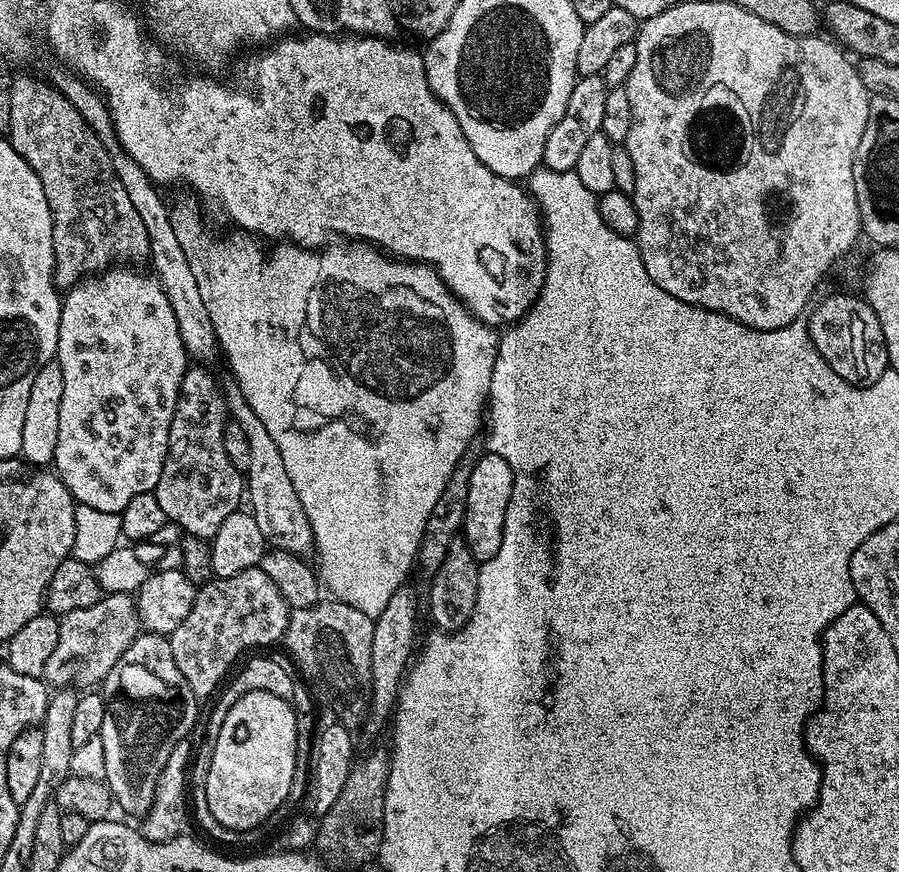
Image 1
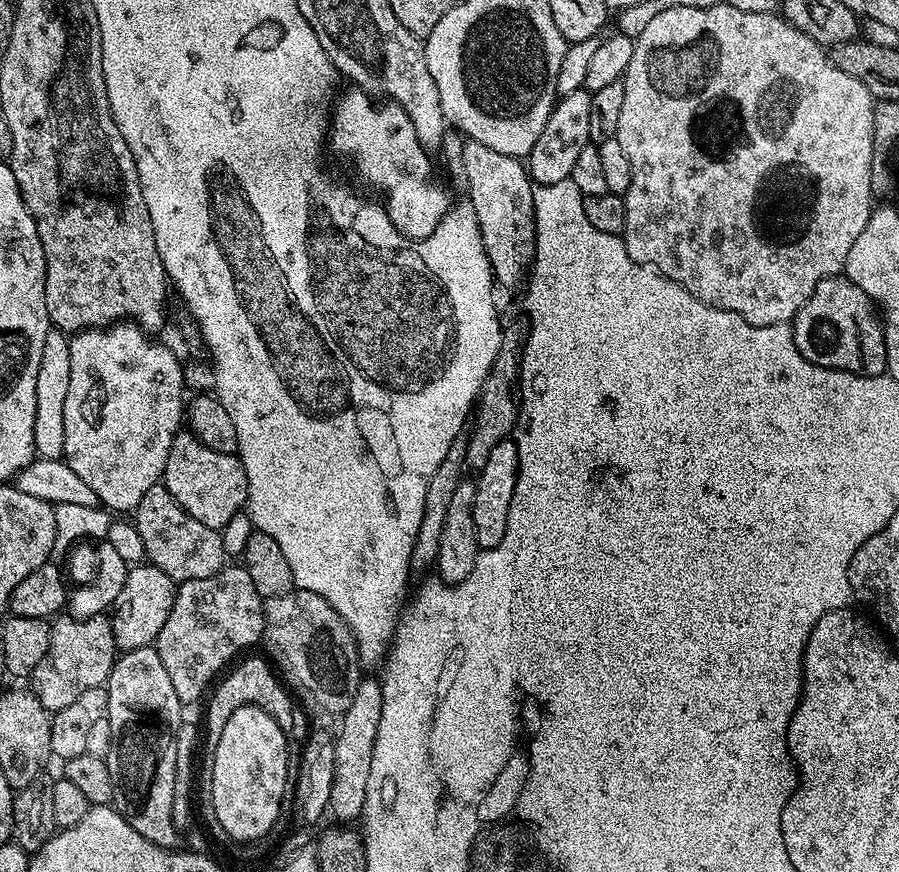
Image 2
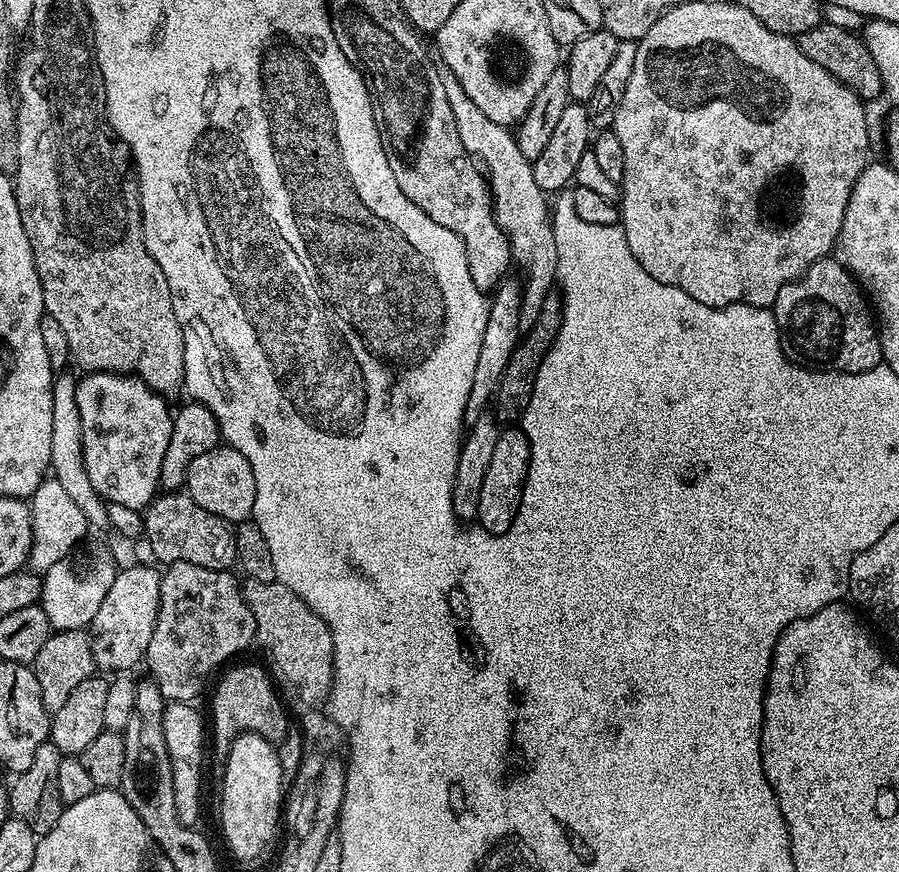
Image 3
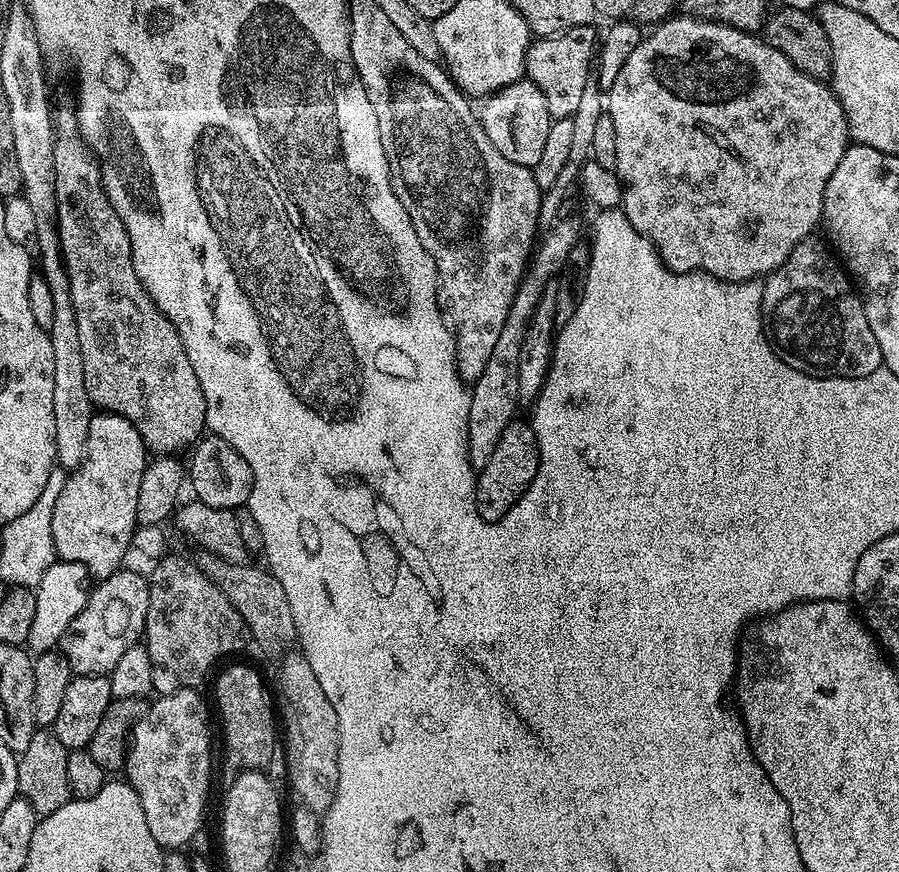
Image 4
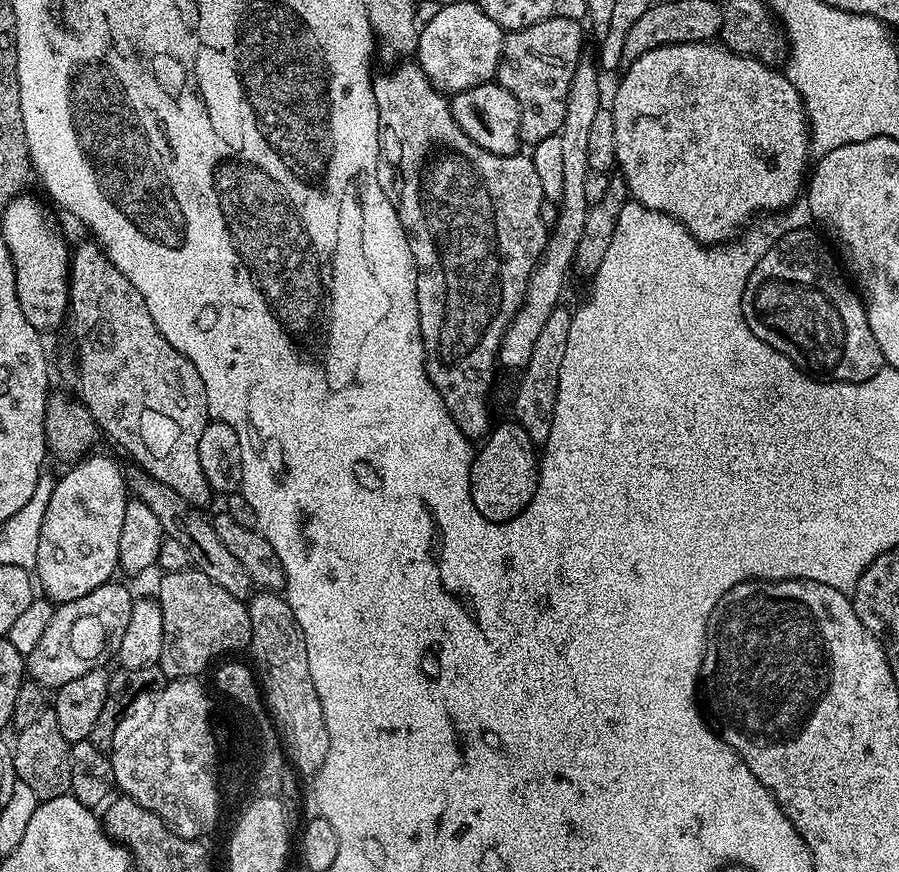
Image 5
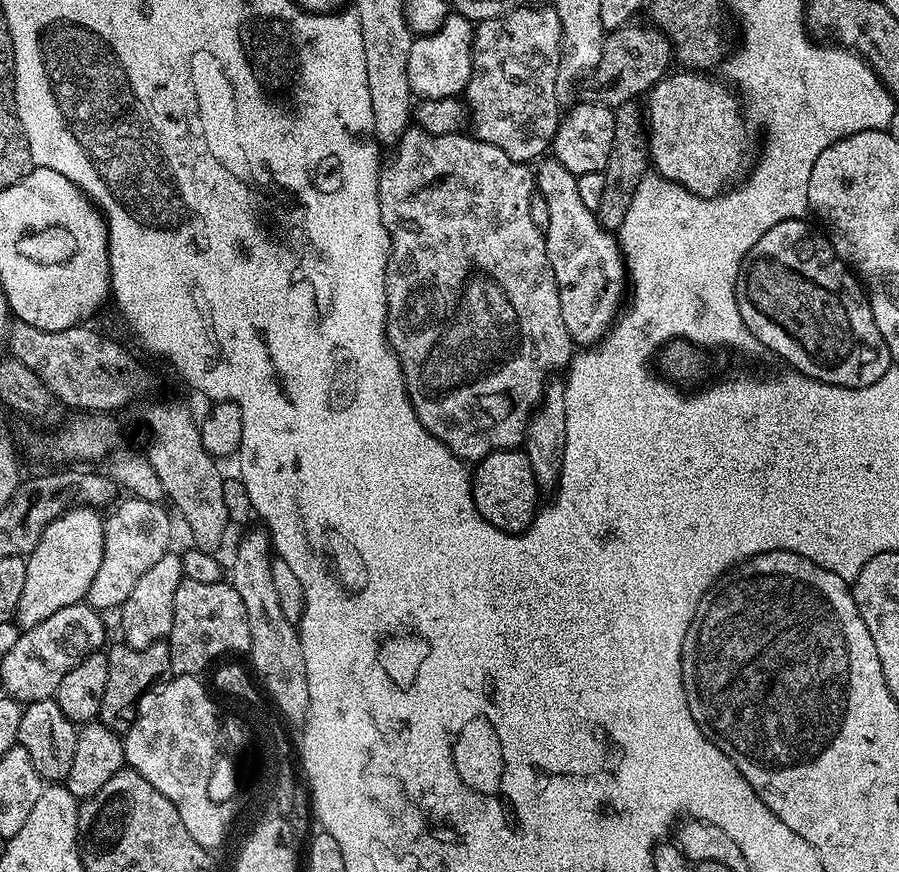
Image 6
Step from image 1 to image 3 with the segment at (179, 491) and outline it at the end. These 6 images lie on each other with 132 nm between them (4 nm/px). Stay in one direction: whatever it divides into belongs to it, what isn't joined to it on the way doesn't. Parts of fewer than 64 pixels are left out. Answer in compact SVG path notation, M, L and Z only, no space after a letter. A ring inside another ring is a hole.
M217 446L206 454L192 458L188 467L186 494L210 514L229 522L244 522L251 517L256 497L254 470L238 450L227 446Z

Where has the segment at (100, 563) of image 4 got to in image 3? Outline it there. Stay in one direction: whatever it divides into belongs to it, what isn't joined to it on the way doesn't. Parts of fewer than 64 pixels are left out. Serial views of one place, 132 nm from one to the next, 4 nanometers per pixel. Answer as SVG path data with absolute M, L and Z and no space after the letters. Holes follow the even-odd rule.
M89 372L79 377L76 386L78 410L82 420L82 446L85 452L85 464L88 467L90 482L94 490L108 504L147 509L160 488L162 458L166 455L166 446L170 446L173 409L161 393L140 381L135 374L118 372Z

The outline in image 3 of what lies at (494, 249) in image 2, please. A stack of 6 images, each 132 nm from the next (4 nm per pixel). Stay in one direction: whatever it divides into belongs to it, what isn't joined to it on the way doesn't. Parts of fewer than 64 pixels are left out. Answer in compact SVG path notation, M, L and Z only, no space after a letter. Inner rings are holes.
M441 67L440 77L442 86L446 89L446 102L450 102L450 110L454 110L458 138L462 138L462 146L468 155L479 161L486 173L488 186L492 190L492 210L496 213L496 225L508 239L508 248L512 251L511 263L520 267L519 275L522 277L524 290L520 331L526 333L534 326L538 310L542 310L556 284L558 250L550 219L549 197L538 186L538 182L534 182L532 161L522 154L515 135L505 125L490 122L490 118L486 118L486 114L482 114L482 110L478 110L478 106L470 102L458 78L454 78L449 68Z

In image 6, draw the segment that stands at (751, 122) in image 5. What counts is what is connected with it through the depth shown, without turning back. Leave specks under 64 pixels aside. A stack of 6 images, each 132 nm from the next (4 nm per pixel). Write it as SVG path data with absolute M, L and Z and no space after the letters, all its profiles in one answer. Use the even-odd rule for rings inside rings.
M679 70L673 71L671 74L659 80L647 93L648 108L646 104L646 131L648 134L648 154L650 164L653 169L656 168L661 177L665 180L672 180L681 188L690 190L693 196L719 196L725 190L733 187L737 182L743 181L749 175L750 169L754 164L754 155L752 156L752 140L748 137L748 124L744 121L746 117L745 109L742 107L742 100L739 95L723 79L711 80L711 75L705 74L700 70Z

